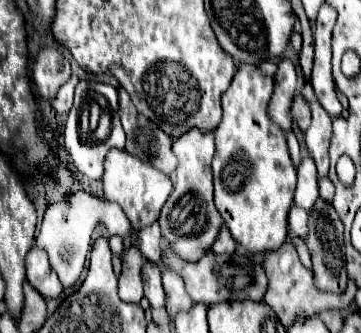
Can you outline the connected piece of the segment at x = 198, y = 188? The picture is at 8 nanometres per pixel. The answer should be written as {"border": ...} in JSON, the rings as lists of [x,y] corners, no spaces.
{"border":[[[193,129],[181,135],[173,143],[173,153],[179,161],[175,189],[169,195],[161,217],[161,233],[163,237],[175,245],[177,253],[183,259],[197,259],[199,253],[209,249],[223,225],[223,219],[213,203],[213,183],[211,183],[211,159],[215,151],[215,133]]]}

